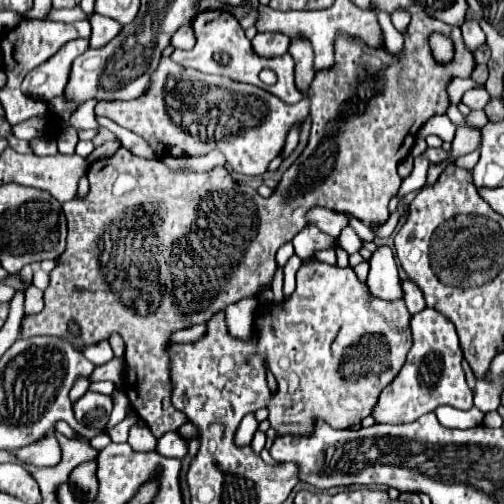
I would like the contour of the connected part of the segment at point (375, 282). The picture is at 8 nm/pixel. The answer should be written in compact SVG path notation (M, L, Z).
M379 246L371 258L369 258L369 276L367 284L371 294L385 300L397 300L401 298L401 286L399 286L399 274L397 264L393 258L393 250L389 246Z

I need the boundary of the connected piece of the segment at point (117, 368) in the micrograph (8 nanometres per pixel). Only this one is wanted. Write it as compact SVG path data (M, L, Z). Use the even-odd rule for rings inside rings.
M113 358L111 362L97 366L91 374L91 382L99 382L99 380L111 380L115 384L121 384L123 378L123 370L125 370L125 362L123 358Z

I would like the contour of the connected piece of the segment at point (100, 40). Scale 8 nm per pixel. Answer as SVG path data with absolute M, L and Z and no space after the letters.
M93 14L89 18L91 26L93 26L93 34L91 34L91 42L89 46L91 48L101 48L105 46L107 42L111 42L119 32L121 32L121 24L115 22L113 18L105 18L105 16L99 16L99 14Z

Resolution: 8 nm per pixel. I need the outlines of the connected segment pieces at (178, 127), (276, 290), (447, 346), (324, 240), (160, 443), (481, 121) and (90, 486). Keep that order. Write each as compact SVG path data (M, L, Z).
M161 58L157 70L149 78L147 92L133 100L101 100L95 106L95 114L107 116L141 136L159 158L205 156L221 148L227 164L235 172L261 176L269 162L281 154L289 130L301 126L309 116L309 98L297 104L285 104L263 88L239 84L225 76L209 76L191 68L177 74L177 64L169 58L163 62Z
M277 266L273 282L271 284L271 289L274 294L273 304L279 304L284 300L283 294L283 269Z
M425 308L411 318L413 346L407 356L405 366L397 378L381 392L371 416L385 424L407 424L415 422L425 412L433 412L437 406L449 404L459 410L469 410L473 406L473 394L467 386L465 372L461 368L463 352L453 322L435 308Z
M307 224L293 238L293 246L295 246L295 254L301 260L305 260L305 258L311 258L315 250L333 246L333 238L329 238L329 236L315 236L315 226Z
M167 432L157 440L155 452L169 458L183 458L187 454L187 444L177 432Z
M471 110L471 113L466 117L466 122L469 126L482 128L488 120L485 111Z
M97 458L95 460L89 460L85 464L79 464L69 482L75 484L79 490L83 490L85 494L89 494L89 498L93 498L93 494L97 492L97 478L95 478L95 470L97 470Z

